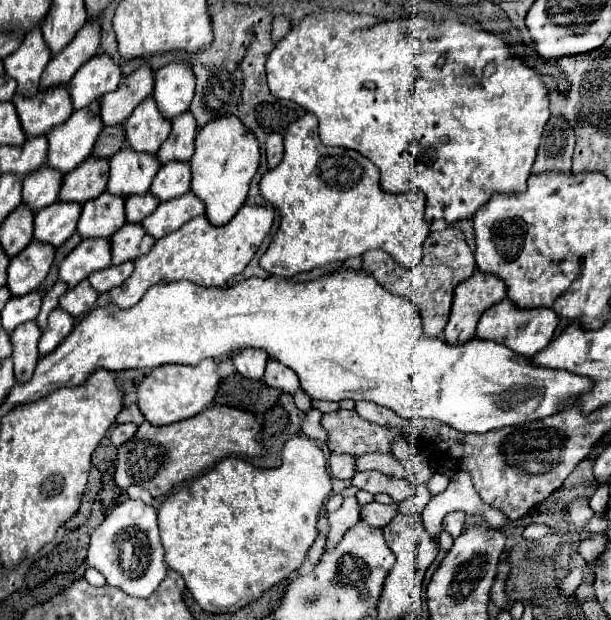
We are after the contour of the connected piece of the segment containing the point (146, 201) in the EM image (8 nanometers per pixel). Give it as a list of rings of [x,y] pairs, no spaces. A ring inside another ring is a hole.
[[[146,193],[144,197],[128,197],[126,201],[126,221],[140,223],[146,215],[150,215],[160,201],[152,197],[152,193]]]

